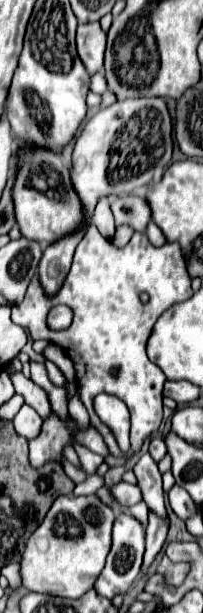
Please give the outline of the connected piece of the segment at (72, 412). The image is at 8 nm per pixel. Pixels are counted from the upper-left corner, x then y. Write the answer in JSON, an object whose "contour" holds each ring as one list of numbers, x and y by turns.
{"contour":[[78,389,75,395,68,402,69,415,77,422,80,428,87,428,90,420,88,412,80,400]]}

